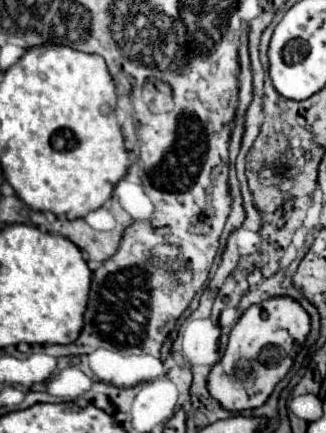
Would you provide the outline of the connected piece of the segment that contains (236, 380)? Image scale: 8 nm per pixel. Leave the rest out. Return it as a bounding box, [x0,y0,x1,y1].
[207,295,309,411]

